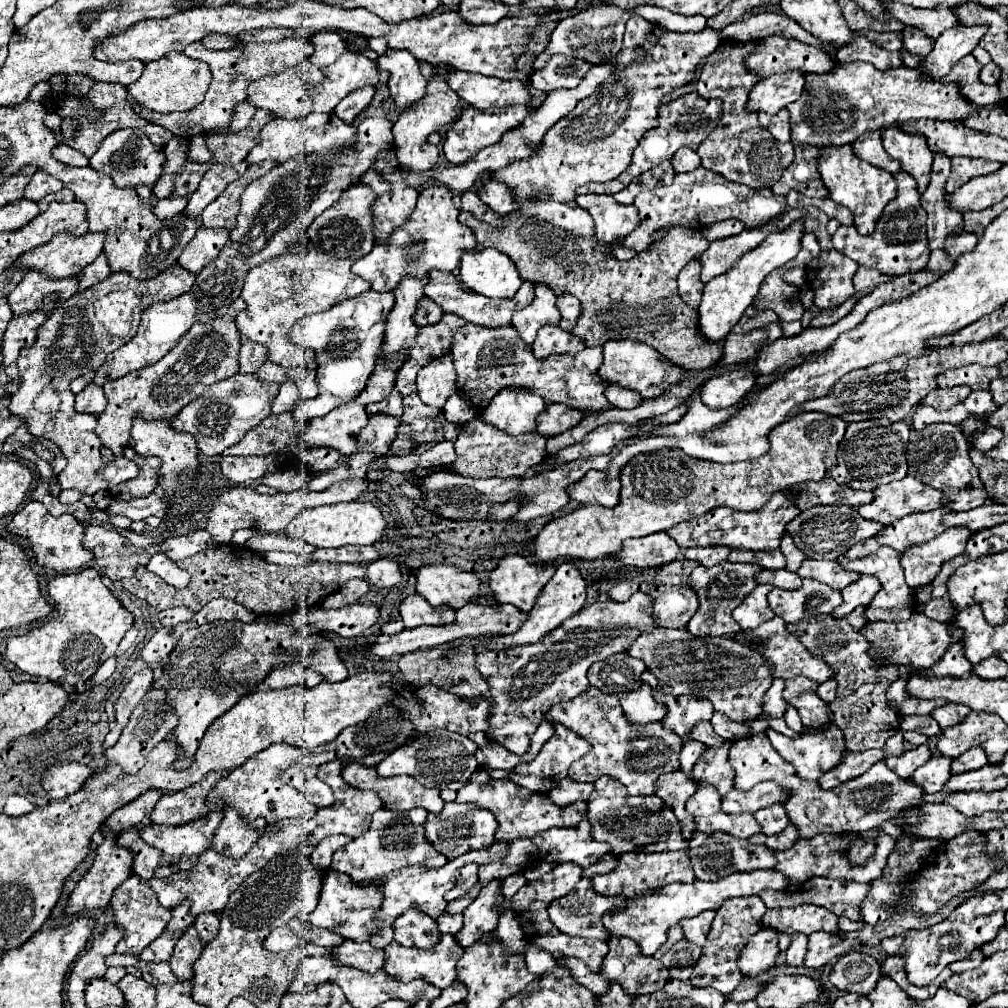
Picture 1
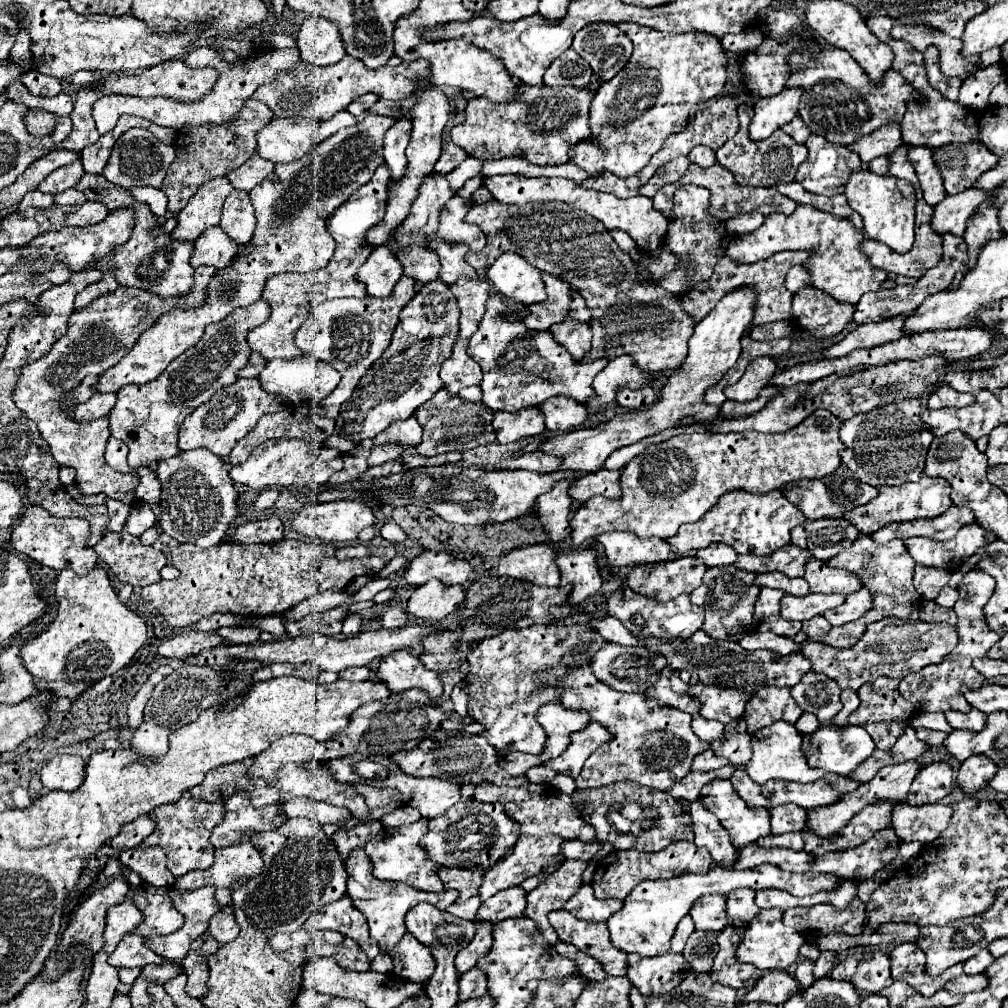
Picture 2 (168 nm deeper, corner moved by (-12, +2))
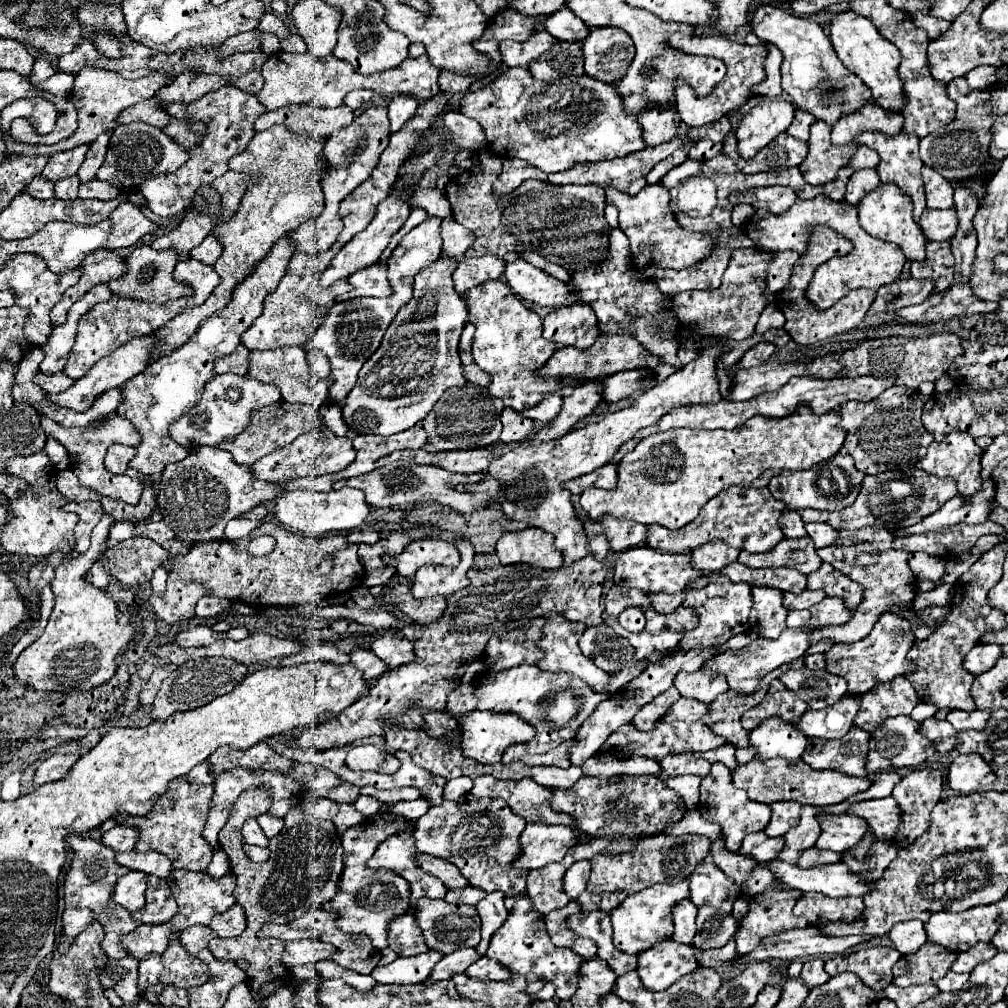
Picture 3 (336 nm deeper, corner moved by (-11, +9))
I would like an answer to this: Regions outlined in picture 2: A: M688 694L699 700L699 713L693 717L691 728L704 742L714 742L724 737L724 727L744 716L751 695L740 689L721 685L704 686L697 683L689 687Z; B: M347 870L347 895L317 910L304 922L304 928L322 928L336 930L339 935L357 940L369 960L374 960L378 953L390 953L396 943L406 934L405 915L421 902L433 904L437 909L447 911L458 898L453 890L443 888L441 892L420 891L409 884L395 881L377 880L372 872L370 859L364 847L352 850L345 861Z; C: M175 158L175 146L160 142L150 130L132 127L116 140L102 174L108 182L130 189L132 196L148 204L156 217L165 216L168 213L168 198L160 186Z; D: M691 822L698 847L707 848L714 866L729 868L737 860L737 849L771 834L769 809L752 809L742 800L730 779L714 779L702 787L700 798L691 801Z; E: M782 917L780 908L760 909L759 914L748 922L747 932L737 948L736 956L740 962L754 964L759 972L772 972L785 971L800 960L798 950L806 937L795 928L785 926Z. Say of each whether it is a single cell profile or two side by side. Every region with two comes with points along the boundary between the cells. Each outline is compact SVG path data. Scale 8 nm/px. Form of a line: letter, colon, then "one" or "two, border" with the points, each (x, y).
A: two, border (698, 713), (700, 716), (718, 719), (725, 724)
B: two, border (348, 895), (352, 903), (364, 916), (368, 926), (368, 934), (378, 944), (381, 951)
C: two, border (129, 188), (134, 186), (153, 186), (159, 188)
D: two, border (699, 799), (715, 815), (736, 849)
E: one

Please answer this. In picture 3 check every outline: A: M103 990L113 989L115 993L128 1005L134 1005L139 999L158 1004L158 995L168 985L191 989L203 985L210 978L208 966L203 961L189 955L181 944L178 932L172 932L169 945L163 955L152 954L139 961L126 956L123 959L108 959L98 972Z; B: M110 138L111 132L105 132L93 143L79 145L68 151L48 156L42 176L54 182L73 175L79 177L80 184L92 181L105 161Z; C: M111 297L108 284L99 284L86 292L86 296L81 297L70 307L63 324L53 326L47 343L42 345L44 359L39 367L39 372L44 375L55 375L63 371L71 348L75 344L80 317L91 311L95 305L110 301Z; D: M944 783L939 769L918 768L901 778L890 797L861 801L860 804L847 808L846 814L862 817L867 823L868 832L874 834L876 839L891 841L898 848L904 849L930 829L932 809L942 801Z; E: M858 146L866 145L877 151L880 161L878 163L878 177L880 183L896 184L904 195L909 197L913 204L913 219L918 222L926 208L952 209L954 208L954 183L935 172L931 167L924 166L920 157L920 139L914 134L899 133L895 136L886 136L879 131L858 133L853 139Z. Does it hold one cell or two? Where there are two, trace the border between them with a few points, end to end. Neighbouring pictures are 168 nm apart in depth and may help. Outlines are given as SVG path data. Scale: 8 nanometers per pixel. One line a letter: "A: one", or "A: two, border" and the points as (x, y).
A: two, border (140, 961), (137, 965), (137, 988), (143, 997)
B: two, border (89, 144), (84, 158), (76, 171), (76, 175)
C: one
D: two, border (890, 795), (901, 814), (898, 829), (891, 837), (891, 840)
E: two, border (924, 166), (920, 172), (925, 192), (926, 207)

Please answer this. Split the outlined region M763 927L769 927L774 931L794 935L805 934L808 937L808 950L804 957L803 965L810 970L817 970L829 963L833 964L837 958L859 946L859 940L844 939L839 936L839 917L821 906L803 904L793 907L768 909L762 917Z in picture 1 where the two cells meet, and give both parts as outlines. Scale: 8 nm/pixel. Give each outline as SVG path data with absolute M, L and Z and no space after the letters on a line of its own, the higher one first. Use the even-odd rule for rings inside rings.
M803 904L793 907L768 909L762 917L763 927L794 935L813 933L839 933L839 917L821 906Z
M813 933L808 937L808 950L803 965L817 970L859 946L859 940L840 938L839 933Z

